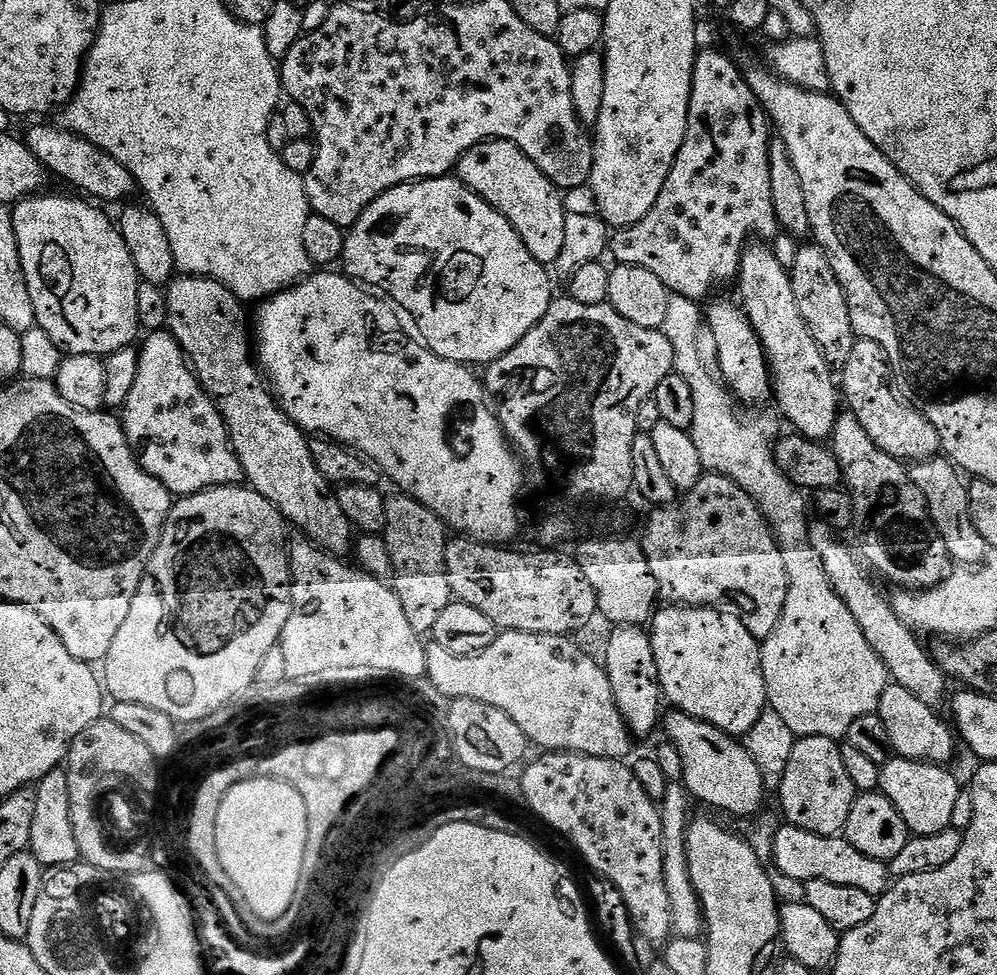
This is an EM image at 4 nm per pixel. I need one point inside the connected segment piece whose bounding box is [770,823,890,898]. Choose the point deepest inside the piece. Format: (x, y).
(799, 854)

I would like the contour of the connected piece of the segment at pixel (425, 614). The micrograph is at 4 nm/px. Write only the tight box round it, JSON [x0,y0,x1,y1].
[382,495,454,634]

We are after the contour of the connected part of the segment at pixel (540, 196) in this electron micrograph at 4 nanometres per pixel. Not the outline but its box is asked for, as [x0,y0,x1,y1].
[458,140,566,266]

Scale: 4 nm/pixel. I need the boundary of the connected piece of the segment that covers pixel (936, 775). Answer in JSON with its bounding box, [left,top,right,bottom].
[878,758,962,836]

